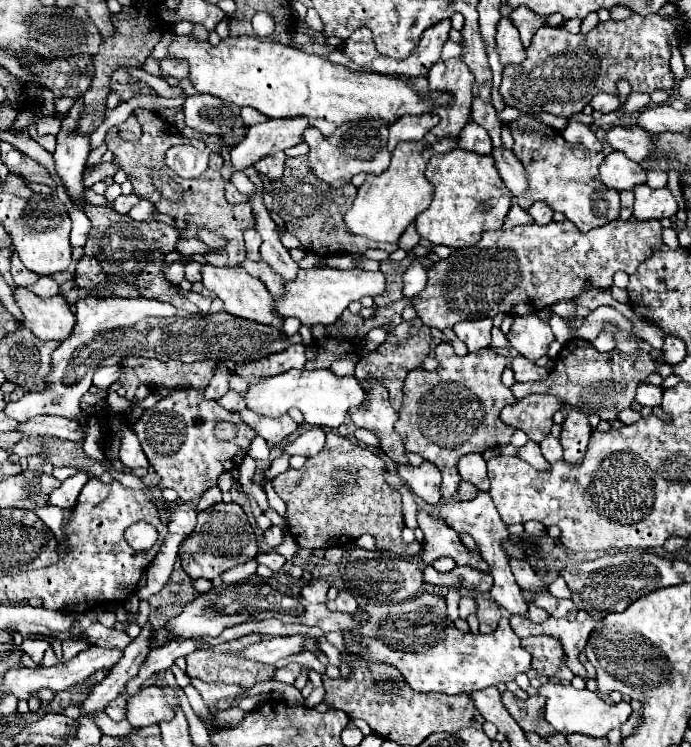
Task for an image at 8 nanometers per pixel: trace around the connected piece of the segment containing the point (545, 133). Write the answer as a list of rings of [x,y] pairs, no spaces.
[[[523,115],[509,123],[509,129],[515,139],[513,153],[523,163],[529,177],[529,189],[517,199],[523,209],[529,209],[535,201],[545,201],[581,231],[619,219],[619,193],[607,189],[599,175],[599,165],[605,157],[603,153],[587,151],[581,145],[569,145],[559,131],[543,125],[537,117]]]

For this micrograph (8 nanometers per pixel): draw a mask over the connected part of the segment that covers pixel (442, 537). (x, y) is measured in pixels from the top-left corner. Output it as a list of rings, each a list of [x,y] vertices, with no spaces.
[[[417,511],[417,523],[427,541],[427,547],[421,555],[421,561],[425,565],[433,565],[433,561],[439,557],[451,557],[457,565],[471,565],[487,571],[487,561],[481,555],[467,551],[465,545],[459,541],[457,531],[447,527],[447,523],[431,517],[427,511]]]

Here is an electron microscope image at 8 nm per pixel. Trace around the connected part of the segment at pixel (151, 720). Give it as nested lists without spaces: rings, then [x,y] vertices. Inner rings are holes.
[[[149,685],[149,687],[143,687],[137,695],[133,695],[127,701],[125,719],[137,729],[155,725],[159,721],[171,719],[171,707],[175,705],[179,703],[171,689],[163,691],[157,685]]]

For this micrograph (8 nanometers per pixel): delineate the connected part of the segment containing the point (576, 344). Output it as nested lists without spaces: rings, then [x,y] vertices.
[[[571,339],[559,353],[555,361],[555,369],[545,381],[535,383],[513,383],[511,391],[539,391],[559,397],[563,403],[583,411],[589,415],[595,413],[605,421],[619,419],[619,413],[627,407],[631,407],[635,397],[635,381],[659,371],[663,365],[661,351],[653,349],[647,341],[643,341],[643,347],[639,347],[639,355],[619,355],[617,351],[599,353],[589,341],[583,339]]]

